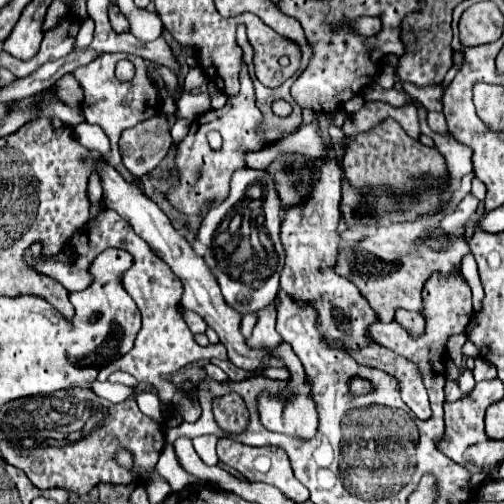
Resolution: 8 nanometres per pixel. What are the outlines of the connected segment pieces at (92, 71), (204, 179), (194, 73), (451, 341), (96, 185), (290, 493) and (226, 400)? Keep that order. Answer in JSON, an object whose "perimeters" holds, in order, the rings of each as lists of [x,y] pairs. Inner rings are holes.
{"perimeters":[[[[98,55],[98,59],[94,59],[94,63],[88,63],[86,67],[80,67],[78,71],[72,73],[78,81],[80,81],[80,87],[84,91],[84,101],[82,101],[82,113],[86,117],[88,123],[96,123],[104,129],[104,133],[108,135],[110,139],[110,145],[112,145],[112,151],[108,157],[104,157],[110,165],[118,165],[122,161],[120,157],[120,151],[118,151],[118,139],[120,139],[120,133],[128,127],[134,127],[150,117],[154,117],[156,113],[160,113],[160,91],[158,91],[158,85],[150,79],[148,71],[146,71],[146,65],[144,65],[144,59],[138,59],[136,55]],[[120,59],[128,59],[134,63],[136,67],[136,75],[132,81],[118,81],[114,77],[114,67]]],[[[242,61],[240,67],[240,95],[238,97],[230,97],[226,101],[226,105],[218,111],[206,111],[204,115],[196,117],[190,125],[190,133],[186,135],[186,139],[176,147],[176,169],[180,173],[180,185],[168,191],[168,201],[182,213],[186,215],[200,215],[204,203],[210,203],[210,207],[222,203],[222,199],[226,199],[228,191],[230,191],[230,177],[236,169],[246,167],[246,153],[250,151],[260,151],[266,147],[266,137],[262,135],[262,111],[258,109],[258,105],[254,103],[254,85],[252,79],[248,75],[248,67]],[[208,131],[220,131],[224,145],[220,151],[212,151],[208,141],[206,141],[206,133]]],[[[200,67],[191,68],[185,78],[183,90],[184,92],[190,92],[195,87],[204,85],[206,81],[209,81],[208,76]]],[[[465,333],[452,335],[447,340],[447,351],[452,358],[453,363],[459,369],[463,369],[463,355],[461,352],[462,346],[467,341]]],[[[92,173],[90,181],[88,181],[88,199],[92,203],[100,203],[102,201],[102,185],[100,185],[100,177],[96,173]]],[[[218,441],[218,457],[222,463],[240,471],[248,481],[260,481],[260,483],[274,485],[294,503],[306,501],[306,487],[294,477],[288,455],[282,449],[278,449],[278,447],[250,447],[250,445],[242,445],[236,441]]],[[[228,393],[212,399],[212,413],[218,427],[226,435],[240,435],[248,427],[248,407],[238,393]]]]}

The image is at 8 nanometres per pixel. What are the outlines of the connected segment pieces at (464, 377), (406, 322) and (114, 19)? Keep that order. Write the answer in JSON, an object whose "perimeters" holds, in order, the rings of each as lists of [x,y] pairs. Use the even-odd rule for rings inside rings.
{"perimeters":[[[[464,369],[462,375],[460,375],[460,379],[458,379],[460,391],[462,391],[464,395],[468,395],[468,393],[474,389],[474,385],[476,385],[476,381],[474,381],[474,377],[472,377],[472,369]]],[[[398,309],[396,311],[396,321],[406,327],[406,329],[424,329],[424,319],[420,313],[412,313],[412,311],[404,311],[404,309]]],[[[110,7],[108,9],[108,17],[110,17],[110,25],[112,25],[112,29],[114,31],[118,31],[118,33],[126,33],[128,31],[128,21],[126,21],[126,17],[118,11],[118,7]]]]}

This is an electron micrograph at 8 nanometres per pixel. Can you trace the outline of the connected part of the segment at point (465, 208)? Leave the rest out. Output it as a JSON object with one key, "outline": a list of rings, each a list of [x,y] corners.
{"outline":[[[466,195],[460,201],[460,205],[442,219],[440,227],[456,239],[466,239],[464,229],[466,229],[466,223],[470,221],[470,215],[476,211],[476,207],[478,207],[478,199],[474,199],[472,195]]]}

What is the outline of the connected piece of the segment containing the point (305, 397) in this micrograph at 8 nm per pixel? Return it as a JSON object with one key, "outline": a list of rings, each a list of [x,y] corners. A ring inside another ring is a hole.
{"outline":[[[282,343],[272,355],[280,357],[288,371],[290,371],[290,385],[286,387],[286,391],[280,397],[268,397],[262,395],[258,411],[260,411],[260,419],[264,423],[266,429],[274,429],[274,431],[282,431],[286,435],[296,435],[296,437],[314,437],[316,433],[316,425],[318,425],[318,415],[314,409],[314,401],[310,397],[310,387],[306,383],[306,375],[304,375],[304,367],[300,363],[300,359],[294,355],[294,351],[290,349],[288,343]]]}

